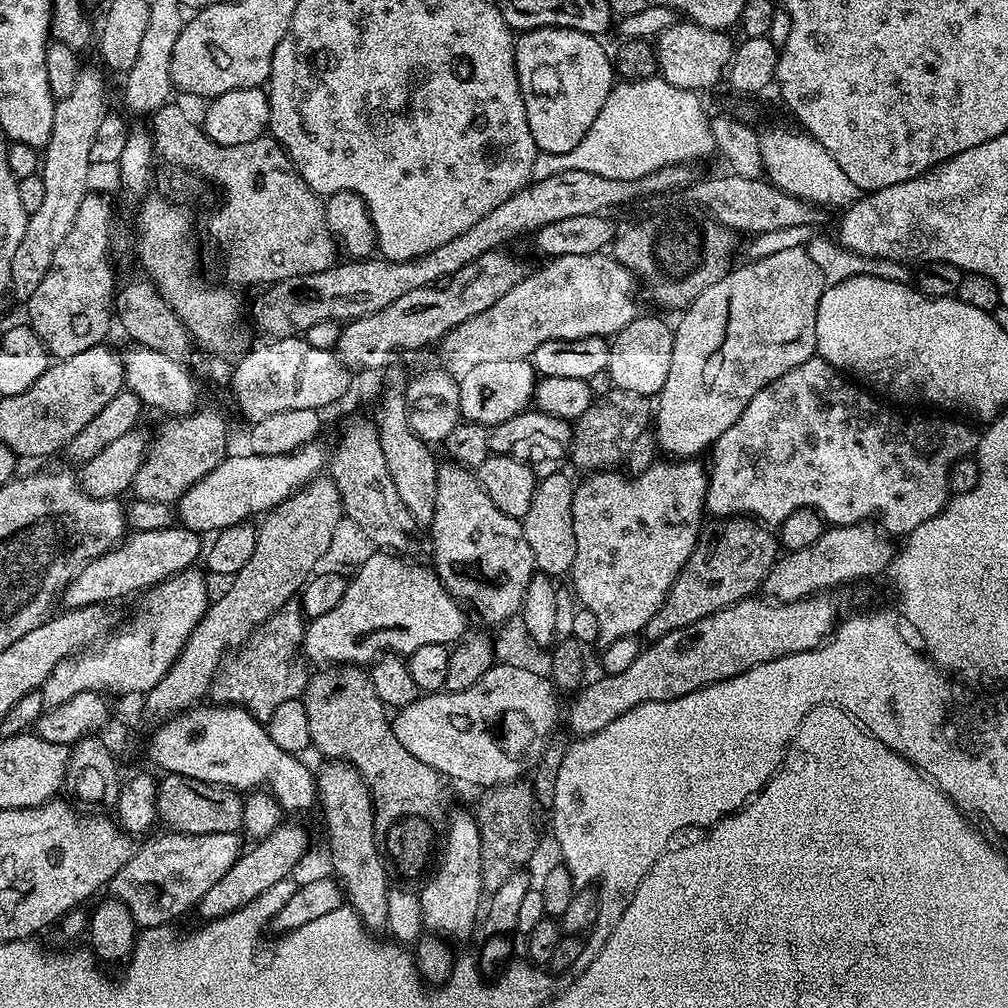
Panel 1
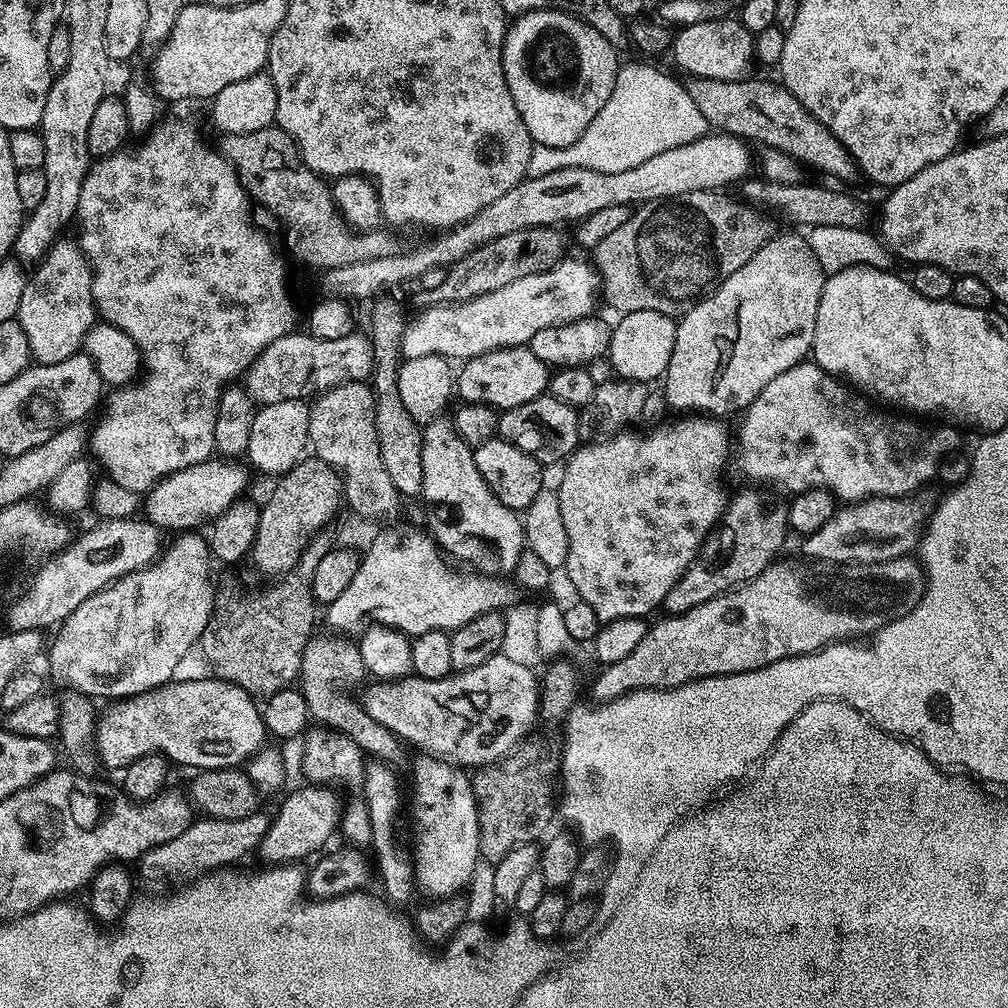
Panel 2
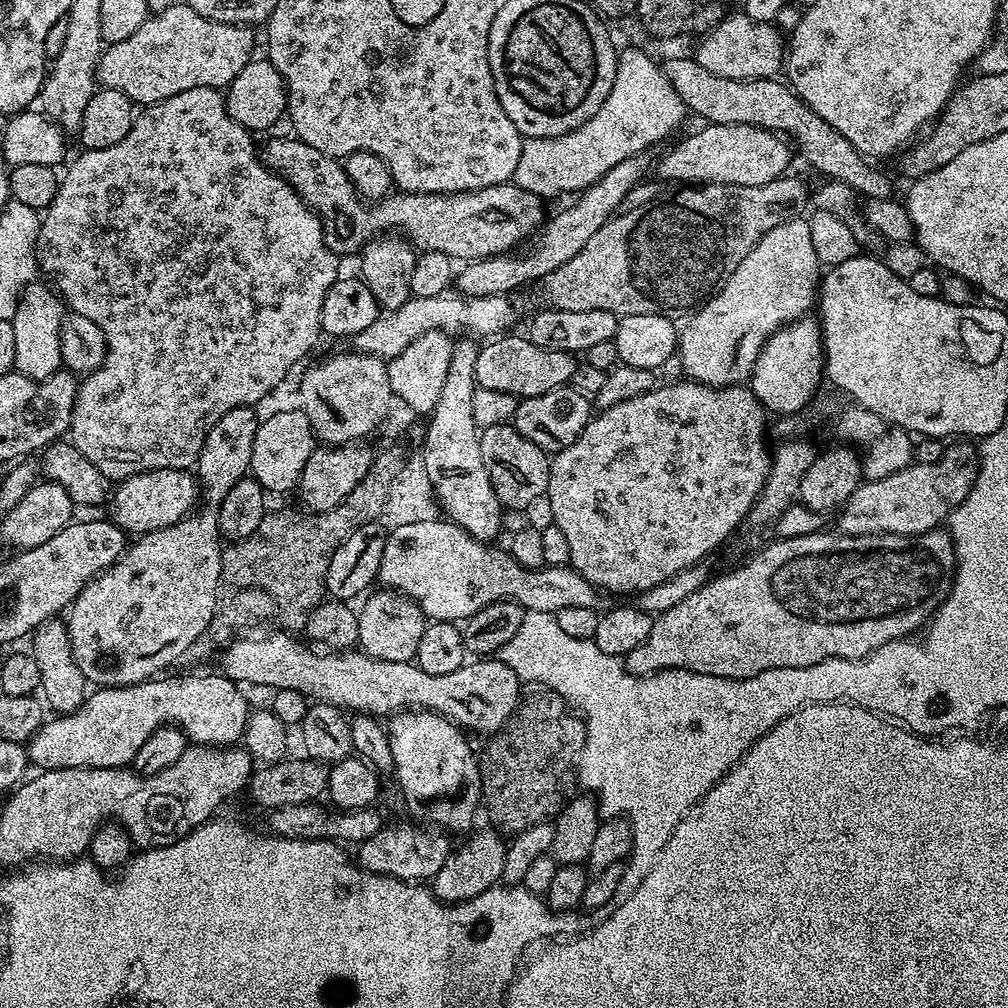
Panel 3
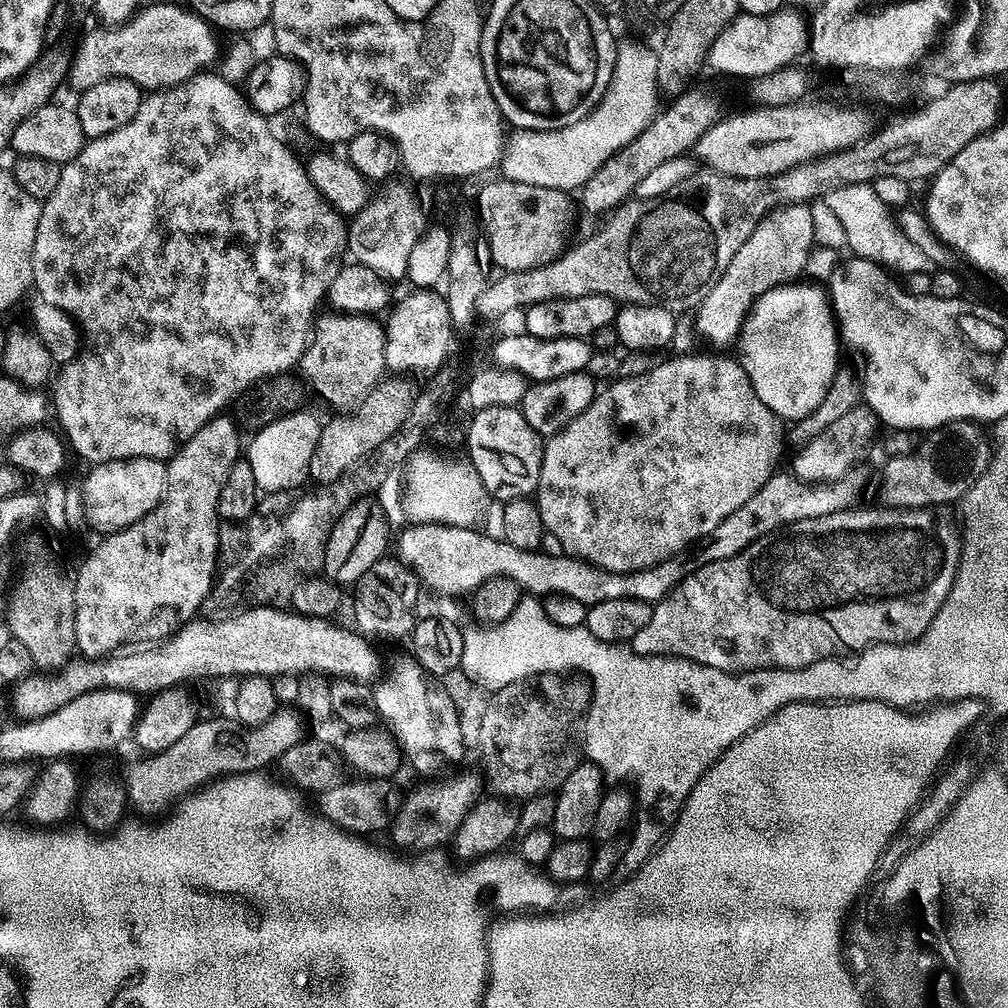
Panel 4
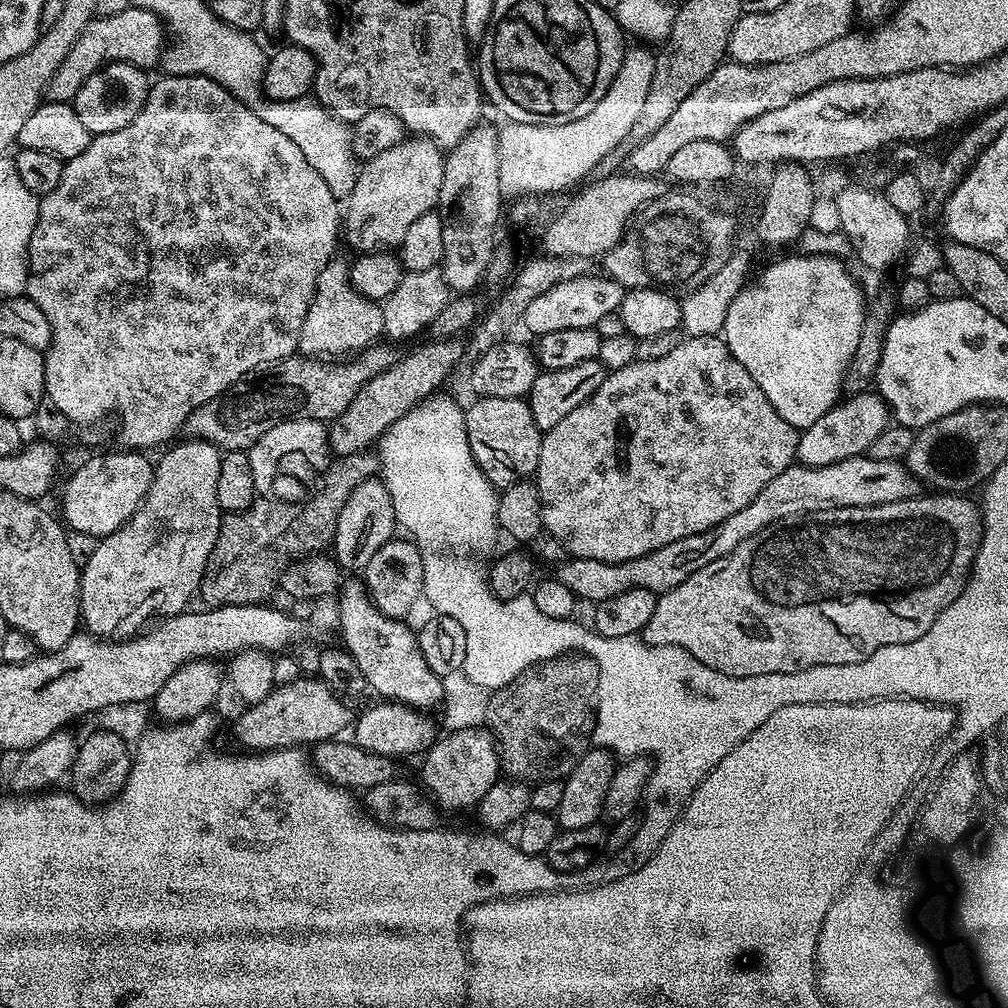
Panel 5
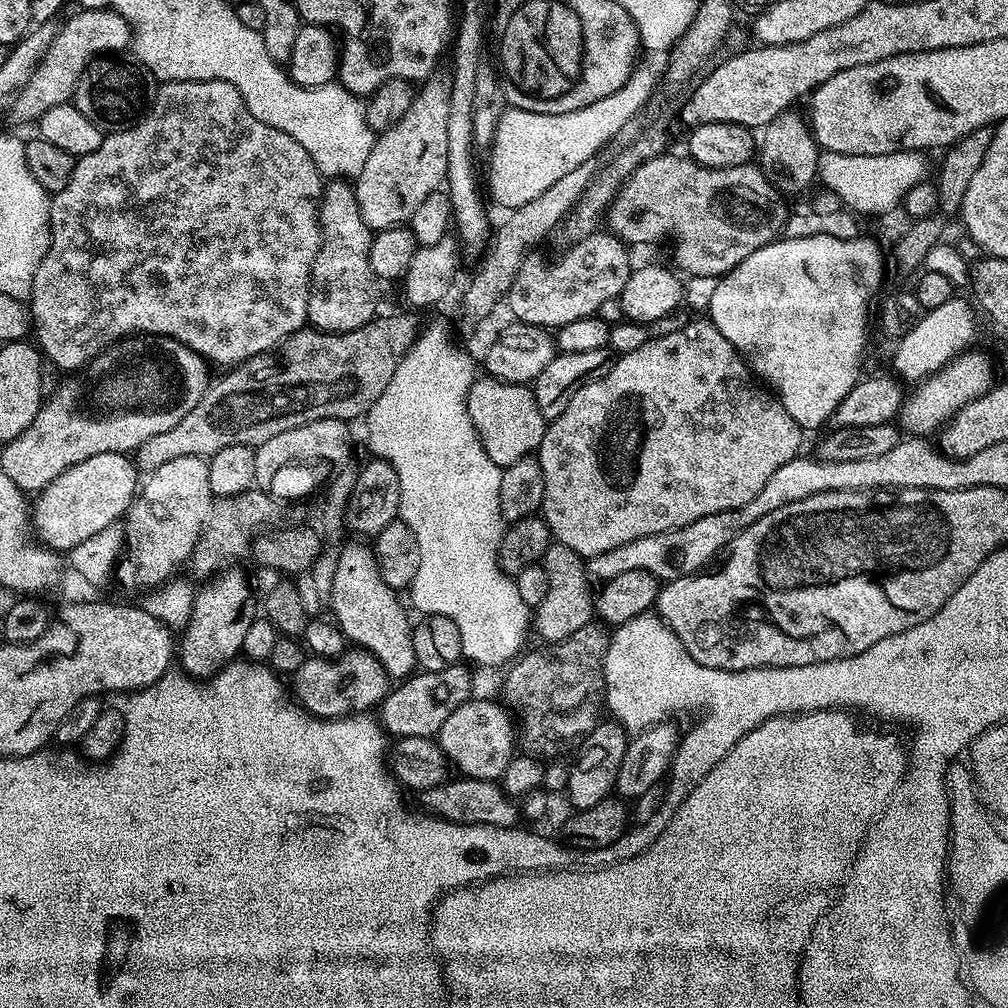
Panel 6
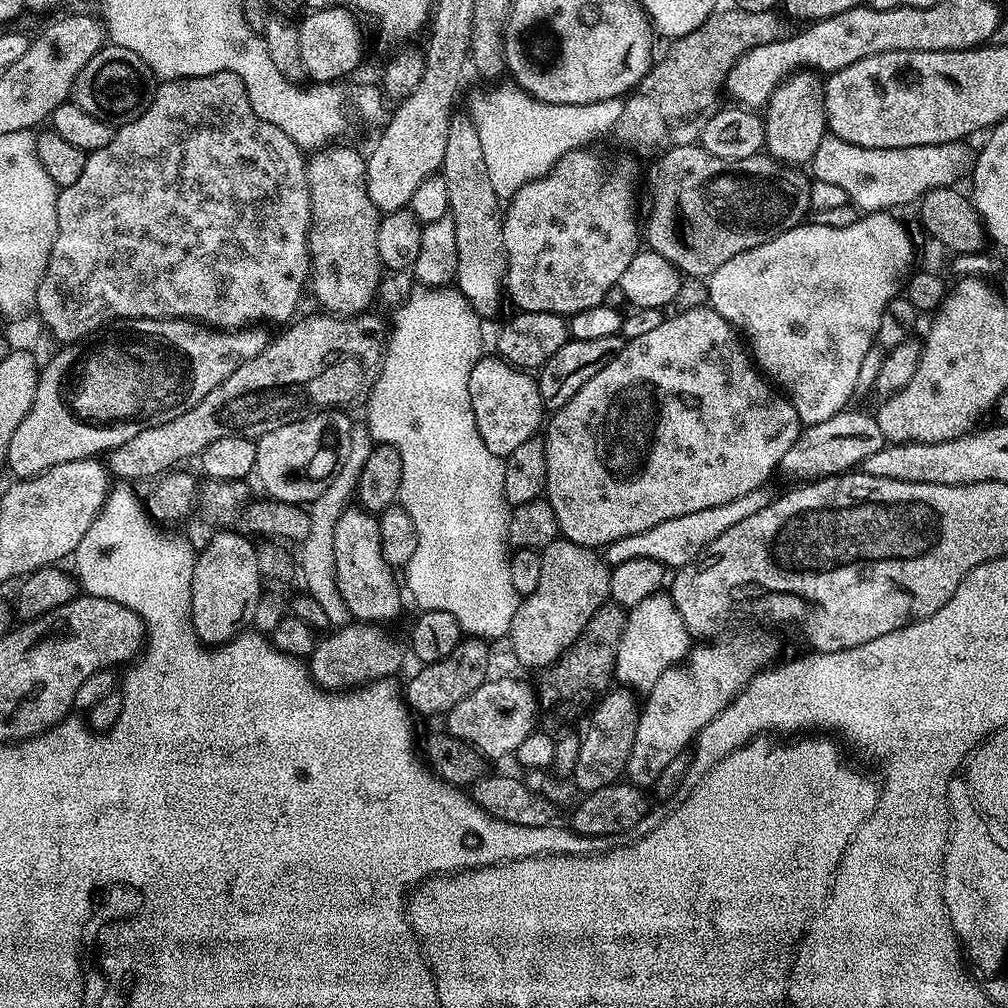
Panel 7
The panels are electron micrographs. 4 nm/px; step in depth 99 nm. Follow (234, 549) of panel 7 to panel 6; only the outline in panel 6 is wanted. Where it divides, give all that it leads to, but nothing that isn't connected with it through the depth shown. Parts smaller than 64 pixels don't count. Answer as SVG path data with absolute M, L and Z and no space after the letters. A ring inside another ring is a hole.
M229 570L215 576L204 588L195 593L192 601L192 613L188 623L183 625L184 637L178 640L178 668L183 675L197 682L207 682L216 676L226 665L233 663L242 653L242 641L246 639L246 630L250 630L253 620L257 619L258 608L252 605L252 588L244 581L240 570Z

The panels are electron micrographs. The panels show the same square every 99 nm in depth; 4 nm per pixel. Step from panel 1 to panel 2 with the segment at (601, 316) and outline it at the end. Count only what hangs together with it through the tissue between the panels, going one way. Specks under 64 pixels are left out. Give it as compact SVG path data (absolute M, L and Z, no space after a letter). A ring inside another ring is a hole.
M565 258L550 270L518 278L518 282L502 286L502 290L490 290L490 294L461 300L459 304L425 307L417 320L407 321L404 340L400 343L401 357L413 360L423 356L443 356L452 362L463 362L496 348L527 345L534 334L546 330L546 326L593 315L598 276L593 265L587 262Z

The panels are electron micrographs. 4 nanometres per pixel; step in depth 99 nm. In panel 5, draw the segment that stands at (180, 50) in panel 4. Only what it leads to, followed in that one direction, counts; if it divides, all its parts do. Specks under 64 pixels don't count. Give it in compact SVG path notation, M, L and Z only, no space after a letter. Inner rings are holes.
M130 6L122 10L122 14L113 16L96 16L88 23L86 30L70 46L70 54L58 66L54 78L48 80L46 96L52 102L71 102L82 90L82 82L90 78L105 64L110 64L114 60L127 60L129 64L138 66L145 70L152 70L157 67L158 61L162 56L162 22L157 19L156 15L145 8Z

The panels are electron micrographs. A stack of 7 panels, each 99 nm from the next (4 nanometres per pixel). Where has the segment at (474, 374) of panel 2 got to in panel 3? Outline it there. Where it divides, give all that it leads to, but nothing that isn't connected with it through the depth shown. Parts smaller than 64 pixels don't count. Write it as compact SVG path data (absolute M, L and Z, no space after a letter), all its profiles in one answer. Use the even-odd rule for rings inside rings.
M500 334L489 339L477 354L476 383L486 390L502 390L517 398L546 394L546 390L565 387L571 381L578 363L571 352L546 350L534 346L527 335Z

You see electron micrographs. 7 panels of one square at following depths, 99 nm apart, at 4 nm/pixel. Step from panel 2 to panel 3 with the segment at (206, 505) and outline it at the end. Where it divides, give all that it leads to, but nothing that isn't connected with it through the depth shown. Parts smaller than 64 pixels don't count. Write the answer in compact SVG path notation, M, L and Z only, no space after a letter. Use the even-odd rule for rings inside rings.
M163 468L139 472L119 481L111 489L112 523L126 534L143 534L165 528L183 520L198 504L198 481L191 471Z

